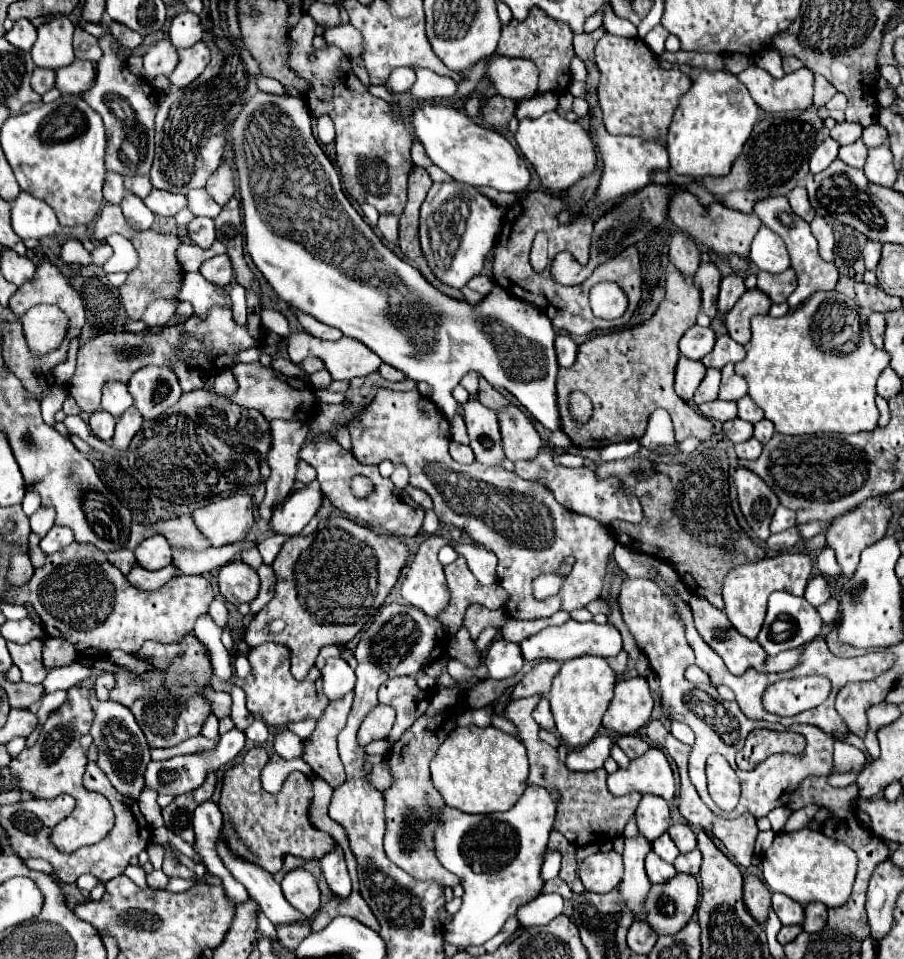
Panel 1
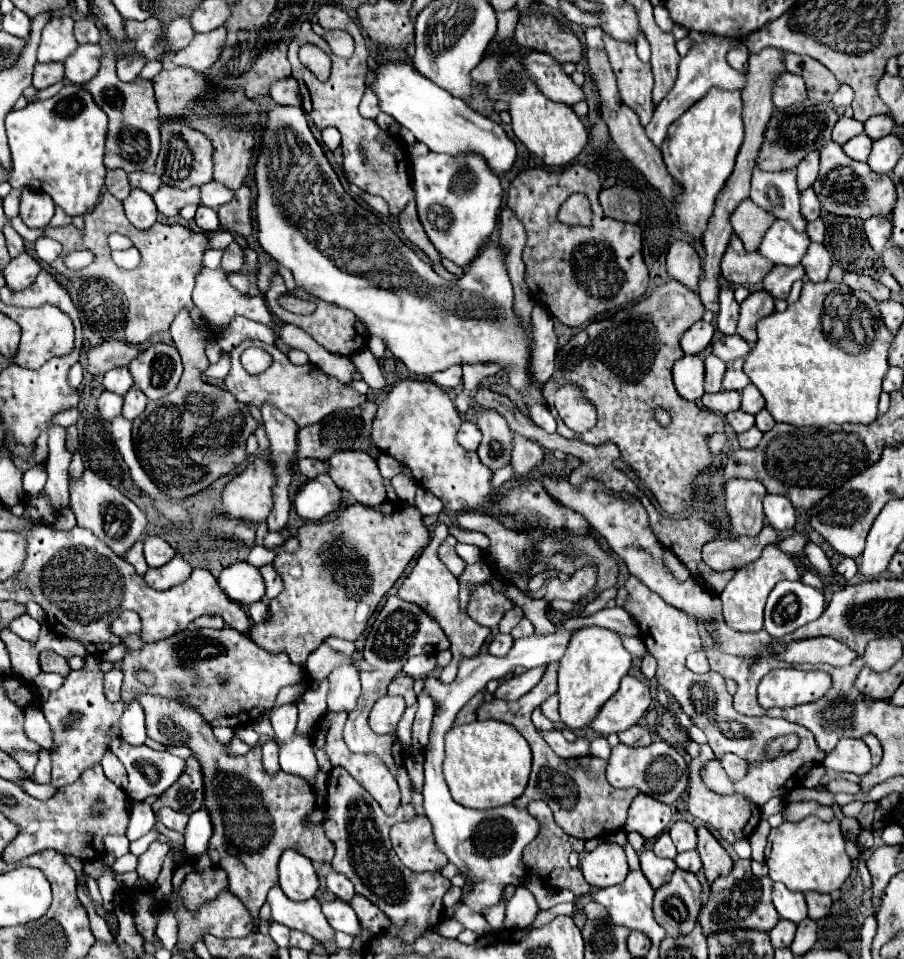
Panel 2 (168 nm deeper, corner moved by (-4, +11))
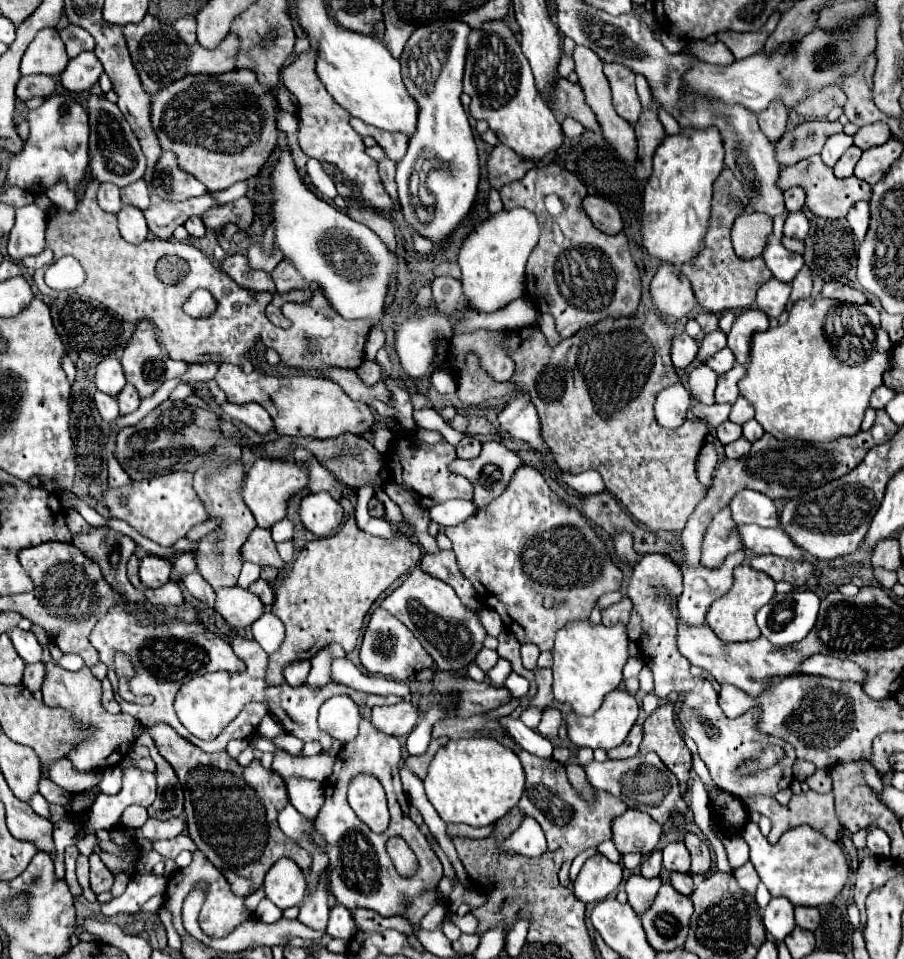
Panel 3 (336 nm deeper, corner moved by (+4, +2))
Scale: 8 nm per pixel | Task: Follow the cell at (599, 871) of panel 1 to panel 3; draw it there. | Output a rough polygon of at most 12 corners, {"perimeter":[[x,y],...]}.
{"perimeter":[[590,857],[574,895],[582,903],[610,897],[622,881],[620,863]]}

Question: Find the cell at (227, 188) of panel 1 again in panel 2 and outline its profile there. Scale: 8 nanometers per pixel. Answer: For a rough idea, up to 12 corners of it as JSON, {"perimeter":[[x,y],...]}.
{"perimeter":[[190,68],[154,76],[164,118],[214,140],[214,180],[248,176],[262,108]]}

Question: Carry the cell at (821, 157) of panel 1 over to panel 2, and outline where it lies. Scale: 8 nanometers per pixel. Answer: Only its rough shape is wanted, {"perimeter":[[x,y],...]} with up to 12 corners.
{"perimeter":[[818,150],[798,164],[798,190],[818,178]]}

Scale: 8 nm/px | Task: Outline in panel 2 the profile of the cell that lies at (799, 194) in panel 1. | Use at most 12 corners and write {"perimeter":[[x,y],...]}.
{"perimeter":[[812,188],[800,192],[802,216],[812,222],[820,216],[820,204]]}

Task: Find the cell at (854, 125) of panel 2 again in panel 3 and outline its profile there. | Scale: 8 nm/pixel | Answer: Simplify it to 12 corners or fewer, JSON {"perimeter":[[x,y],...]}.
{"perimeter":[[846,133],[832,135],[820,153],[824,165],[834,167],[850,145]]}

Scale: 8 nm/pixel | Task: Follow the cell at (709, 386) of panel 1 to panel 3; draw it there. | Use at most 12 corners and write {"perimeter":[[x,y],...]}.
{"perimeter":[[708,365],[692,369],[690,395],[706,405],[714,403],[718,375]]}

